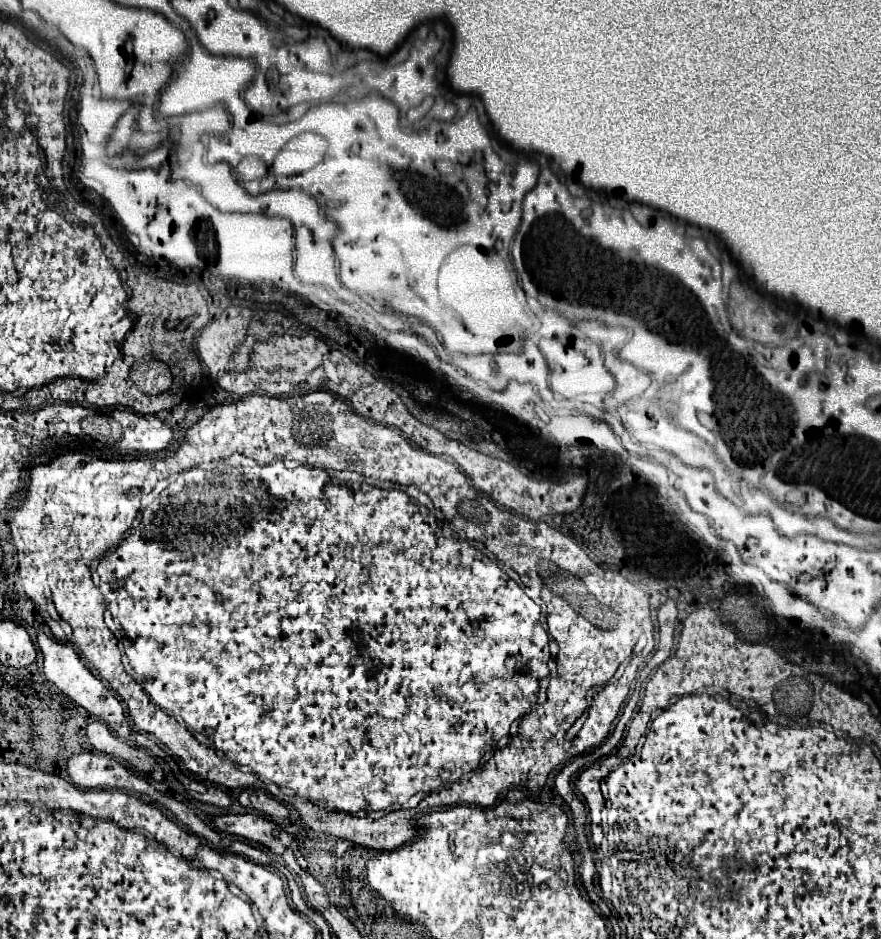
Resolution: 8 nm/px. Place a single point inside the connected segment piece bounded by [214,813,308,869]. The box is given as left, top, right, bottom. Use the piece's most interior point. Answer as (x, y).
(252, 827)

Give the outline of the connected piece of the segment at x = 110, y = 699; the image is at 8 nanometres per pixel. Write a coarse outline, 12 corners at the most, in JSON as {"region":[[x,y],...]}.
{"region":[[38,635],[44,675],[116,733],[122,703],[78,653]]}

